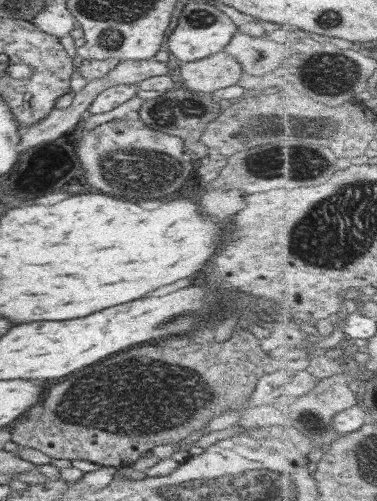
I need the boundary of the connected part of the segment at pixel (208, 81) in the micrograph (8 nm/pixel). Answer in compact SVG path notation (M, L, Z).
M224 50L210 56L183 62L178 73L182 83L193 92L213 92L235 84L241 77L241 65Z

